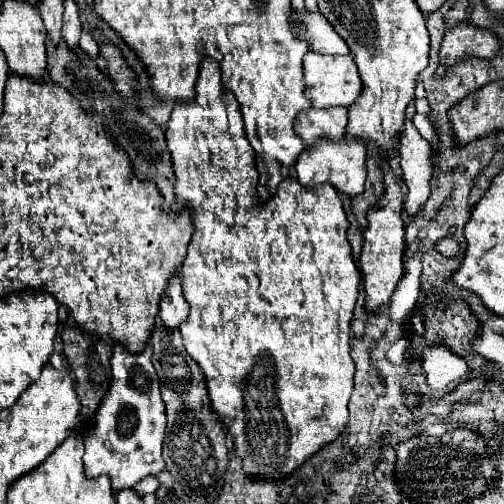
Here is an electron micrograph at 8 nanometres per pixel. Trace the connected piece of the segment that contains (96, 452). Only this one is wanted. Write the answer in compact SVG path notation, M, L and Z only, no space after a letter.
M113 345L111 387L95 413L93 427L84 435L85 473L89 477L109 475L115 491L133 487L139 479L165 469L161 447L167 419L151 355L151 345L145 345L141 353L129 353L125 345Z

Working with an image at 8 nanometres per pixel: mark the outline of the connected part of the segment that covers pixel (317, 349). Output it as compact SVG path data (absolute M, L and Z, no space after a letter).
M205 57L199 65L199 79L195 83L195 97L189 101L177 101L171 113L171 119L167 123L167 145L173 157L173 169L175 169L175 193L181 203L187 203L193 207L193 225L195 233L193 239L187 247L187 257L181 267L181 277L183 277L183 295L189 303L189 315L183 321L183 339L187 353L201 365L205 377L207 377L207 387L209 387L209 397L211 397L211 407L215 413L221 417L227 415L229 423L229 433L233 435L237 455L243 457L243 469L245 473L251 475L261 475L269 479L283 479L291 473L291 469L297 469L305 459L309 459L321 445L333 441L343 427L347 425L349 411L349 395L353 391L353 375L355 375L355 363L349 355L351 345L351 317L353 317L353 307L357 301L357 285L359 285L359 271L353 263L351 257L351 245L347 241L347 213L337 197L337 191L327 183L327 185L315 185L313 189L303 187L295 177L287 177L281 181L279 191L267 199L261 201L257 193L257 167L255 167L255 151L251 143L245 137L243 129L243 117L239 103L235 95L223 85L221 81L221 69L215 59Z

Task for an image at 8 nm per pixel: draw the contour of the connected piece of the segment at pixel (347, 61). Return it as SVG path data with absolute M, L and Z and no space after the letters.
M307 51L303 57L303 79L305 79L305 97L313 107L351 107L353 101L361 93L361 79L357 73L357 65L351 55L321 55L315 51Z

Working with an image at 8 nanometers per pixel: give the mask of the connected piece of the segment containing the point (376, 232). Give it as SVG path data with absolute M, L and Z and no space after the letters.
M381 163L385 169L385 195L383 199L375 205L375 209L367 211L367 221L369 227L363 235L363 251L361 251L361 271L365 279L365 307L369 311L377 311L379 307L387 305L399 279L403 277L403 251L405 251L405 225L401 219L403 213L403 193L399 187L399 177L389 169L389 163Z

